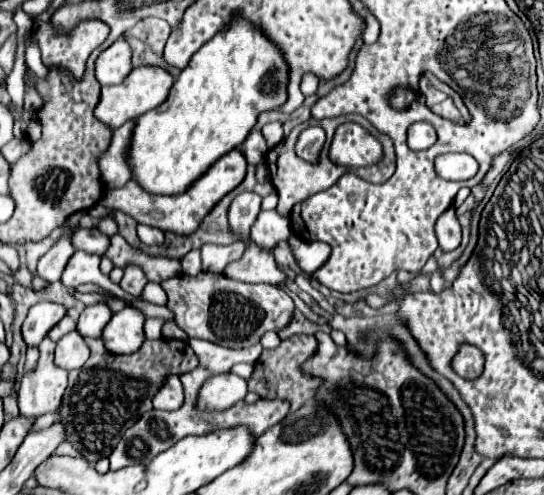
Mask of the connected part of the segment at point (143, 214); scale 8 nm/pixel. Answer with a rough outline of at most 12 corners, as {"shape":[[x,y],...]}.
{"shape":[[232,150],[178,196],[130,180],[100,204],[138,224],[188,236],[244,180]]}

